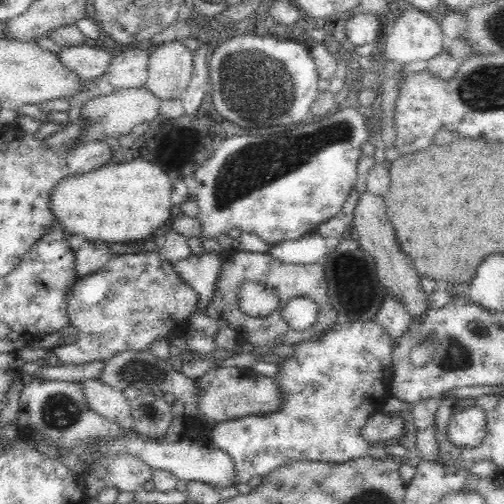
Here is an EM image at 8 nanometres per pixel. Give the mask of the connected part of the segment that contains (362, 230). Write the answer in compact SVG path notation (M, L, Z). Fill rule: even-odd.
M366 190L356 202L353 223L353 229L358 234L360 246L370 253L370 256L374 257L380 283L382 283L385 289L388 289L390 295L402 299L407 311L413 318L422 318L428 312L427 296L420 291L421 279L418 273L416 273L414 263L412 263L410 257L400 252L400 246L398 246L398 241L396 241L396 236L394 236L394 228L392 228L392 224L386 217L383 197L374 195Z

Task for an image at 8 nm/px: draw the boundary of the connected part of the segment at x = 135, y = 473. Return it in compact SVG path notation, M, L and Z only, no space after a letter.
M120 454L105 466L109 472L104 479L105 484L116 487L119 492L137 491L152 476L152 467L132 454Z

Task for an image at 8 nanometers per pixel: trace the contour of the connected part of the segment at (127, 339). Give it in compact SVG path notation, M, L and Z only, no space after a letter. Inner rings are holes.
M156 251L112 255L98 272L80 277L72 288L72 294L68 296L69 324L78 328L77 341L52 347L51 350L57 362L64 365L82 364L92 360L104 361L124 350L146 351L154 340L167 339L168 332L184 333L188 316L192 314L196 302L197 295L194 290L178 277L172 263L162 261Z

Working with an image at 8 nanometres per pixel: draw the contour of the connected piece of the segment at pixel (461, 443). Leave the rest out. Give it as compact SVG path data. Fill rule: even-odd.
M480 406L458 410L449 418L446 430L448 443L460 448L478 446L486 437L487 423L485 410Z

